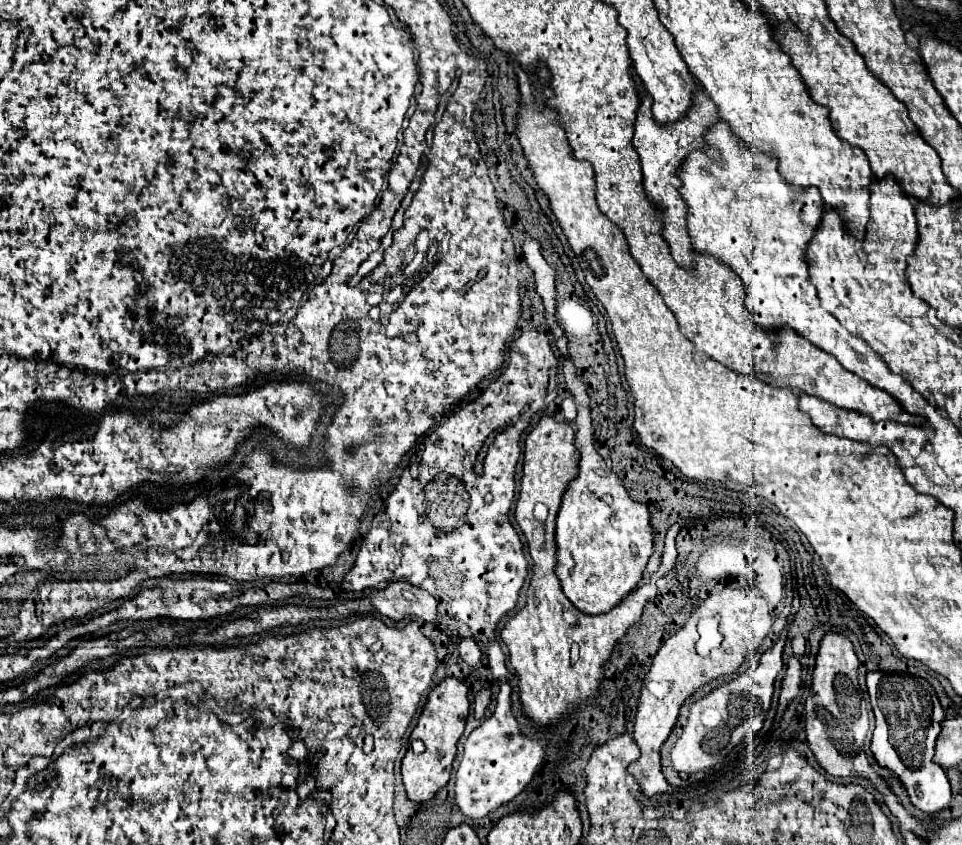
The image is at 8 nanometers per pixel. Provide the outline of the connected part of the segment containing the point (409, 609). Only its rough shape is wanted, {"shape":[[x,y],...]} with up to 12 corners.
{"shape":[[410,582],[370,594],[374,614],[436,618],[438,602]]}

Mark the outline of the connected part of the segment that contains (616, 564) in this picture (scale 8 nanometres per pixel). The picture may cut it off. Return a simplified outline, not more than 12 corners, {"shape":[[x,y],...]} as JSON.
{"shape":[[588,394],[574,396],[578,476],[556,520],[556,574],[570,602],[602,614],[654,552],[634,502],[592,442]]}

